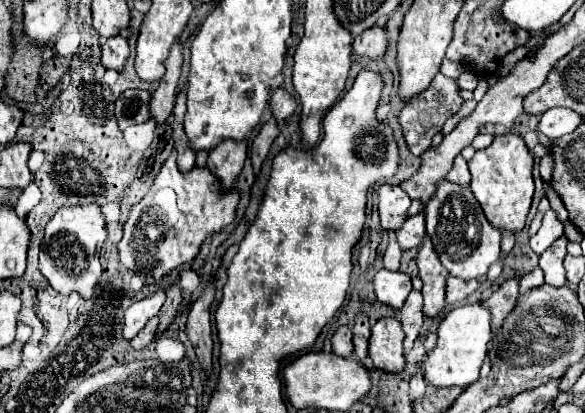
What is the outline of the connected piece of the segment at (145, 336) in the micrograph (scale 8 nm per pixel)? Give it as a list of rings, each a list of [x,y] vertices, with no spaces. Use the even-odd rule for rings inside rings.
[[[155,316],[155,318],[149,320],[147,326],[145,326],[145,328],[131,340],[131,346],[133,346],[135,350],[143,350],[143,348],[147,348],[147,346],[153,342],[155,334],[157,334],[157,324],[159,324],[159,318]]]

